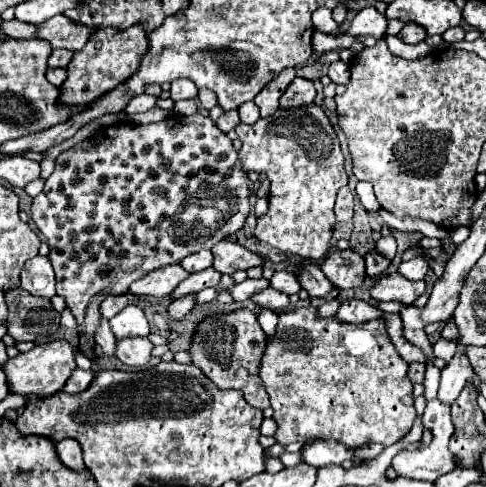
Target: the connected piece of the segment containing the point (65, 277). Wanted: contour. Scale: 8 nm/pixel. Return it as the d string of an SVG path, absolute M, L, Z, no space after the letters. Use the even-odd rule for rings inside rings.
M199 113L189 115L183 119L179 117L167 117L159 123L149 123L149 125L133 125L133 123L115 123L111 127L99 129L95 131L91 137L87 137L85 141L77 143L75 147L63 151L57 157L55 163L55 171L49 175L49 179L45 181L43 191L33 199L31 205L31 219L37 225L37 229L45 235L51 251L49 251L49 261L55 269L55 277L57 277L57 295L61 295L67 301L67 307L71 309L71 313L77 319L77 331L81 335L81 343L79 343L79 351L85 353L89 359L95 357L95 331L97 331L97 321L101 321L101 313L99 313L99 305L107 295L125 295L129 291L129 285L141 277L145 277L147 273L161 269L165 265L173 265L179 263L181 259L185 259L191 253L197 253L201 249L211 249L215 243L231 237L233 233L237 233L245 219L251 213L251 189L249 189L249 177L243 171L243 165L239 161L239 151L233 147L233 141L217 129L217 125L209 119L203 117ZM195 207L197 213L189 213L185 217L185 211Z

